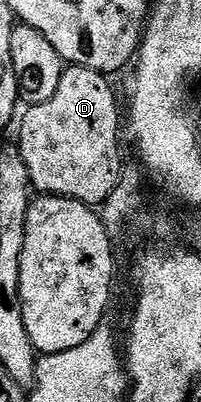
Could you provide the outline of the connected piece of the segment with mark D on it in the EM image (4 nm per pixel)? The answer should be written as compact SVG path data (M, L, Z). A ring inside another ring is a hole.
M68 65L62 75L62 83L58 83L58 91L54 95L54 99L46 99L46 103L38 103L37 105L27 106L23 110L20 121L20 138L18 144L20 154L26 163L26 169L30 171L30 179L32 180L33 190L37 194L47 195L50 197L69 197L75 201L81 201L83 205L91 205L100 207L107 202L108 197L118 187L122 176L122 168L120 169L120 129L122 133L122 105L116 102L116 93L112 90L112 85L105 74L94 71L90 67L82 67L81 65Z

